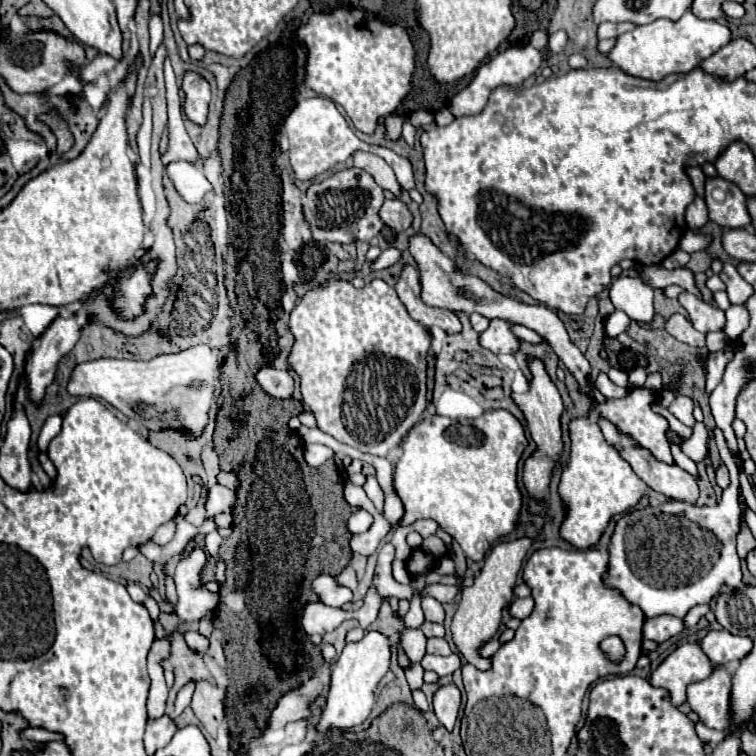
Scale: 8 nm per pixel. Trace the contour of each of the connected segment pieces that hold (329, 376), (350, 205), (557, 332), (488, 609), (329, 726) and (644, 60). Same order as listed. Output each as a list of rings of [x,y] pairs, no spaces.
[[[332,279],[328,283],[324,283],[322,287],[318,289],[312,289],[308,291],[300,301],[298,305],[294,307],[294,311],[290,313],[290,321],[288,321],[296,341],[294,341],[294,347],[290,351],[290,357],[288,357],[288,363],[294,367],[294,371],[298,373],[300,377],[300,391],[302,391],[302,403],[306,409],[310,409],[318,421],[318,427],[324,431],[324,433],[330,433],[336,441],[340,443],[346,443],[350,447],[356,447],[364,453],[372,453],[372,455],[378,455],[378,457],[386,457],[388,451],[392,447],[396,447],[402,437],[420,421],[422,417],[422,411],[426,409],[428,405],[428,399],[426,399],[426,357],[430,353],[430,333],[424,325],[420,325],[418,321],[414,321],[404,303],[398,299],[394,287],[390,287],[388,283],[384,283],[382,279],[374,279],[372,283],[368,283],[366,287],[362,289],[356,289],[352,283],[348,281],[340,281],[340,279]]]
[[[350,167],[344,171],[336,171],[324,181],[314,181],[306,189],[306,197],[302,203],[302,213],[310,225],[312,239],[324,247],[326,243],[356,243],[356,241],[372,241],[384,227],[380,219],[380,207],[384,203],[384,191],[378,183],[362,169]]]
[[[422,233],[414,235],[410,239],[410,253],[412,257],[416,259],[418,263],[418,271],[420,271],[420,283],[422,283],[422,301],[430,307],[442,307],[442,309],[450,309],[450,311],[456,311],[456,313],[466,313],[466,315],[472,315],[472,313],[480,313],[488,319],[504,319],[504,321],[510,321],[510,323],[518,323],[518,325],[524,325],[532,331],[536,331],[550,347],[552,351],[564,361],[564,365],[574,373],[576,381],[580,383],[582,391],[588,391],[592,393],[588,381],[586,381],[586,375],[590,373],[590,365],[586,361],[586,357],[580,353],[580,349],[570,341],[568,337],[568,331],[562,323],[562,319],[558,317],[558,313],[546,305],[528,305],[524,301],[518,301],[518,299],[512,299],[512,297],[504,297],[502,293],[494,291],[486,281],[482,281],[480,277],[474,277],[474,275],[468,275],[464,273],[456,261],[448,259],[436,245],[430,243],[428,237],[424,237]]]
[[[530,539],[504,541],[504,543],[494,545],[492,551],[486,555],[484,567],[482,567],[480,575],[476,577],[474,585],[462,589],[462,599],[460,599],[458,611],[456,611],[456,615],[452,619],[452,625],[450,625],[452,641],[458,647],[458,651],[464,655],[464,659],[480,671],[492,669],[492,659],[482,657],[480,649],[482,649],[482,645],[486,645],[496,635],[496,631],[502,623],[502,611],[514,599],[516,575],[522,567],[522,559],[524,559],[526,551],[530,549],[530,545],[532,545]]]
[[[370,631],[364,635],[360,643],[348,643],[344,647],[332,671],[332,687],[328,703],[316,723],[318,735],[328,735],[332,731],[350,731],[368,719],[374,707],[376,685],[388,673],[390,655],[392,655],[392,643],[380,631]]]
[[[686,11],[678,21],[656,19],[648,25],[640,25],[618,37],[616,47],[608,53],[610,61],[626,71],[628,75],[660,81],[672,73],[688,73],[698,67],[704,59],[714,55],[726,43],[730,43],[732,33],[724,23],[698,19],[692,11]]]

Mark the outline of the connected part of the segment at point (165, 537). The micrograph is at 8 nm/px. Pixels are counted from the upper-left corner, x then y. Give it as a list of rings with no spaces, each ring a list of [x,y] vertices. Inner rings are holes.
[[[174,521],[164,523],[164,525],[158,527],[158,531],[156,531],[156,535],[152,537],[152,541],[172,541],[174,531],[176,531],[176,523],[174,523]]]

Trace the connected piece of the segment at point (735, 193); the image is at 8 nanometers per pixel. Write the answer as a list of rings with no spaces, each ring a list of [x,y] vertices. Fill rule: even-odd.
[[[708,179],[706,181],[706,205],[710,219],[726,229],[742,229],[750,225],[750,215],[746,209],[746,195],[730,181],[724,179]],[[714,189],[722,189],[726,193],[724,201],[716,201],[712,197]]]

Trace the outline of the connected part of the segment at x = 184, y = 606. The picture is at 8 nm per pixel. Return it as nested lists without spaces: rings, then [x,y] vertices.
[[[194,549],[186,559],[182,559],[176,567],[174,581],[178,589],[178,605],[176,613],[180,621],[202,619],[208,611],[218,605],[218,597],[206,589],[200,589],[200,573],[206,565],[206,553],[202,549]]]

